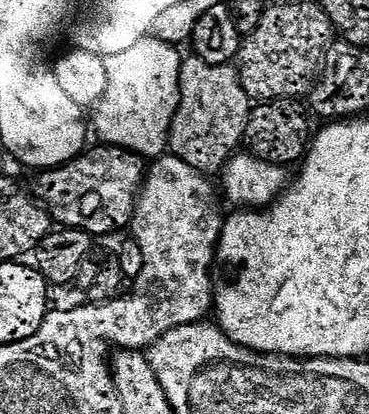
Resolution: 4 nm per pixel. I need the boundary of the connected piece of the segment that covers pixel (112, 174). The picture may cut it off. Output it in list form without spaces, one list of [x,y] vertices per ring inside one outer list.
[[[99,144],[93,149],[66,162],[62,167],[42,171],[38,176],[35,192],[48,207],[57,206],[63,211],[66,227],[88,229],[99,236],[125,229],[132,223],[136,204],[143,200],[146,178],[137,178],[137,162],[147,162],[146,155],[136,154],[119,146]]]

